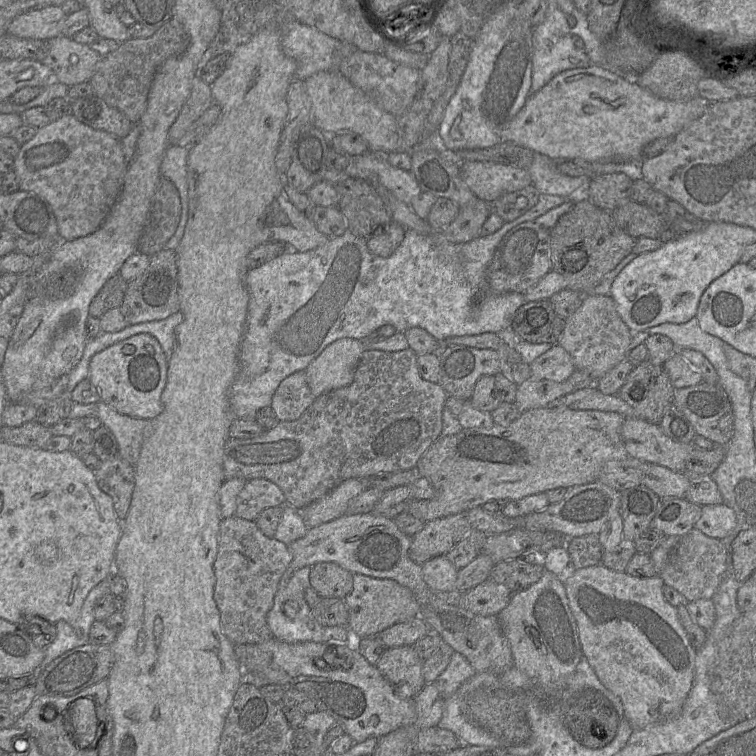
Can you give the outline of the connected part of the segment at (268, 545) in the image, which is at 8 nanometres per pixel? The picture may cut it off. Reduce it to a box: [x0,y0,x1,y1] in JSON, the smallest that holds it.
[214,516,292,645]

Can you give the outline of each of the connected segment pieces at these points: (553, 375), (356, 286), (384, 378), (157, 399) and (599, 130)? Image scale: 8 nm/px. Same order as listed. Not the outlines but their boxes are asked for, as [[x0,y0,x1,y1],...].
[[529,345,575,381],[228,221,526,420],[223,348,447,509],[88,334,168,420],[501,65,710,164]]

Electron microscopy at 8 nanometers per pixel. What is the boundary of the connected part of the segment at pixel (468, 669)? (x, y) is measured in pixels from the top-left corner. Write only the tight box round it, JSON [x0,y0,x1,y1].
[436,652,475,701]

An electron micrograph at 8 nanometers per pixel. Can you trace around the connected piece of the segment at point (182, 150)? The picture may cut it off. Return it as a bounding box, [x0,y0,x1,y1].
[160,145,190,251]

